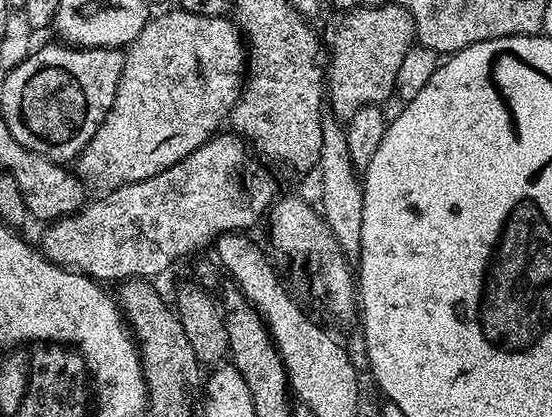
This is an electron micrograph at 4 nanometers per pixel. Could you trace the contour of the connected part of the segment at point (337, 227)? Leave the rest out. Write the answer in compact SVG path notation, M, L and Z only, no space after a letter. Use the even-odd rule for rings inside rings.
M324 119L321 126L321 154L317 165L317 173L323 179L323 204L321 215L337 238L339 248L343 251L351 265L358 265L361 258L361 210L363 209L363 186L357 169L353 166L349 146L347 145L347 129L338 119Z

